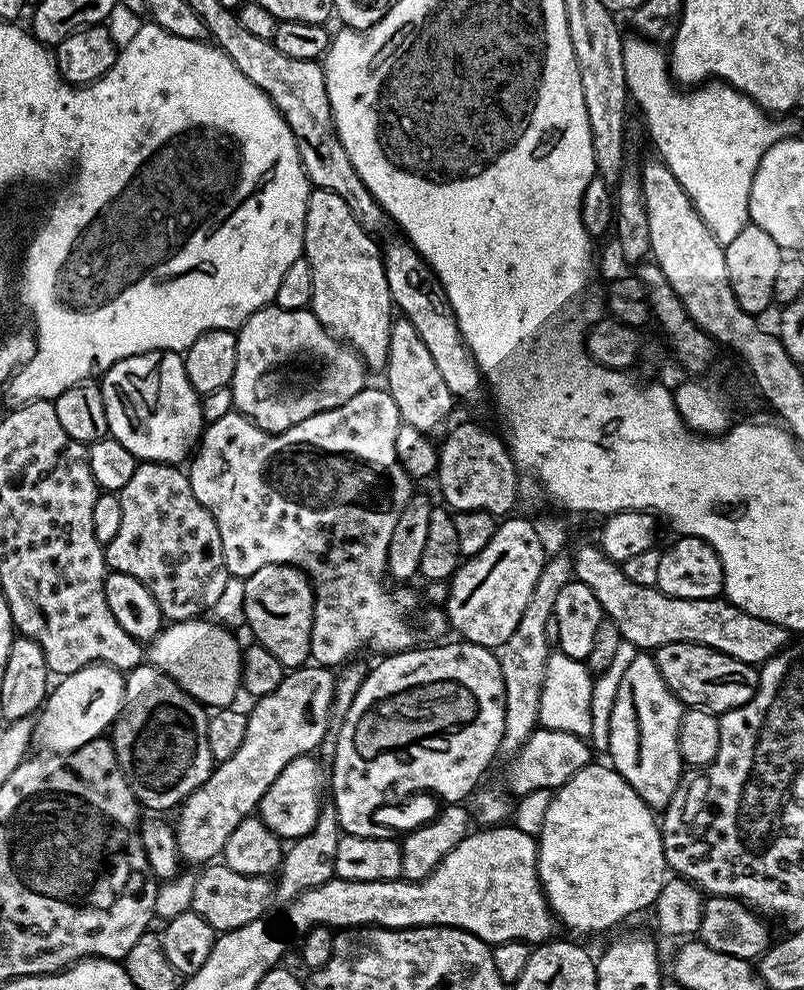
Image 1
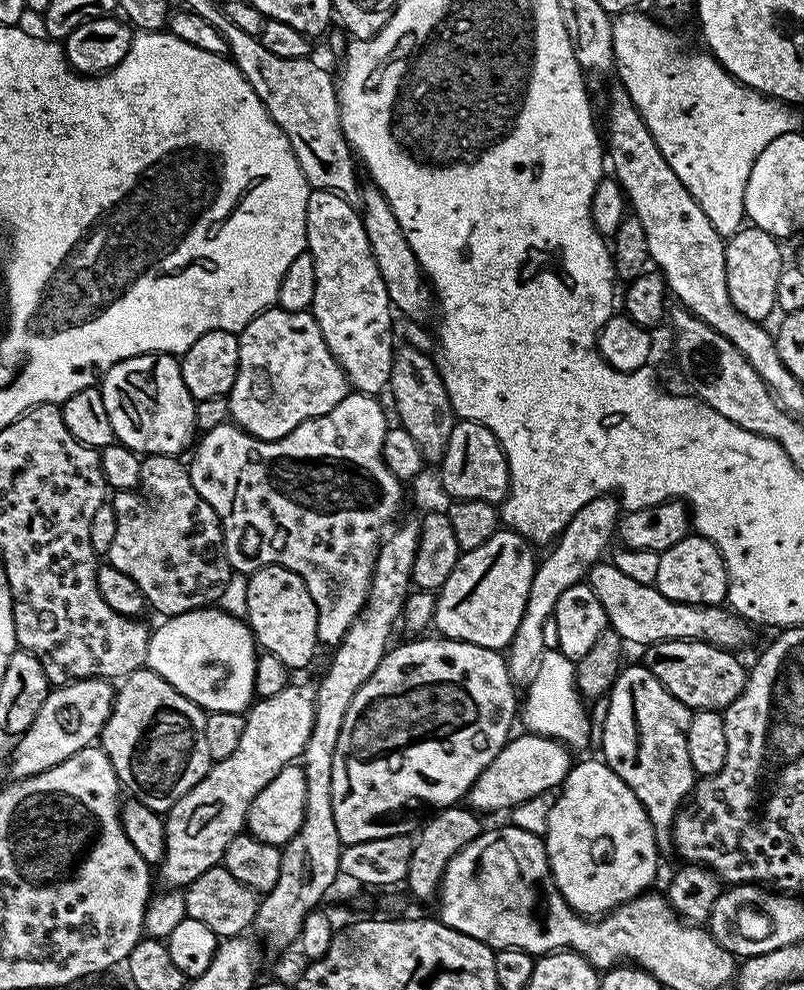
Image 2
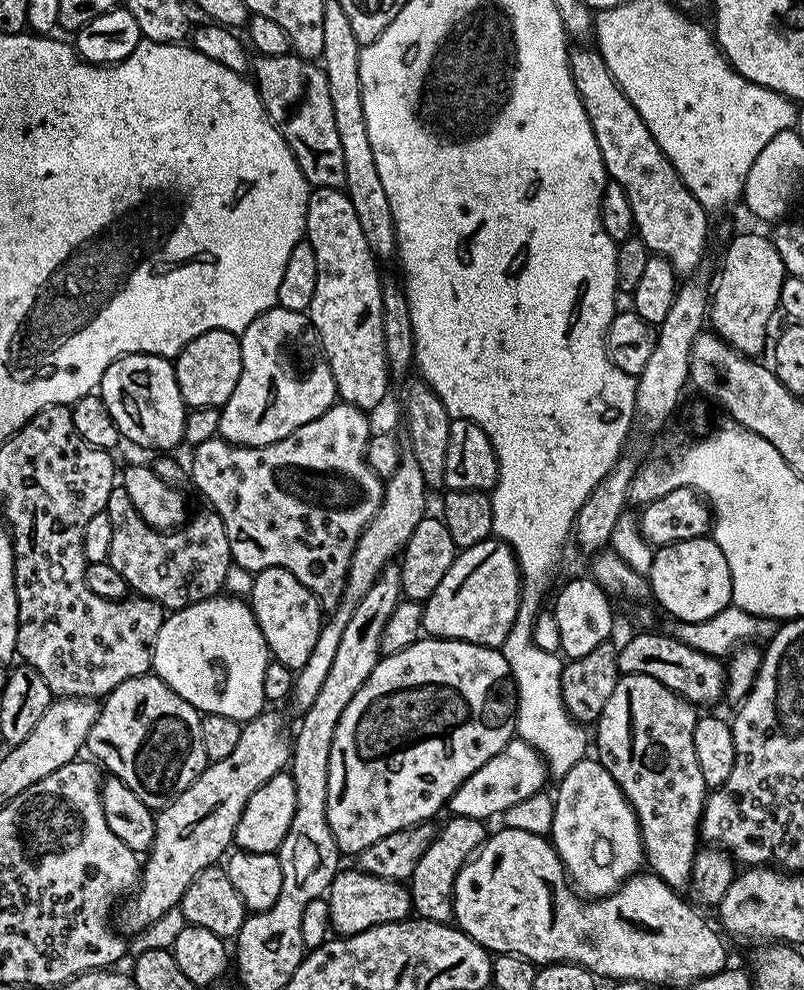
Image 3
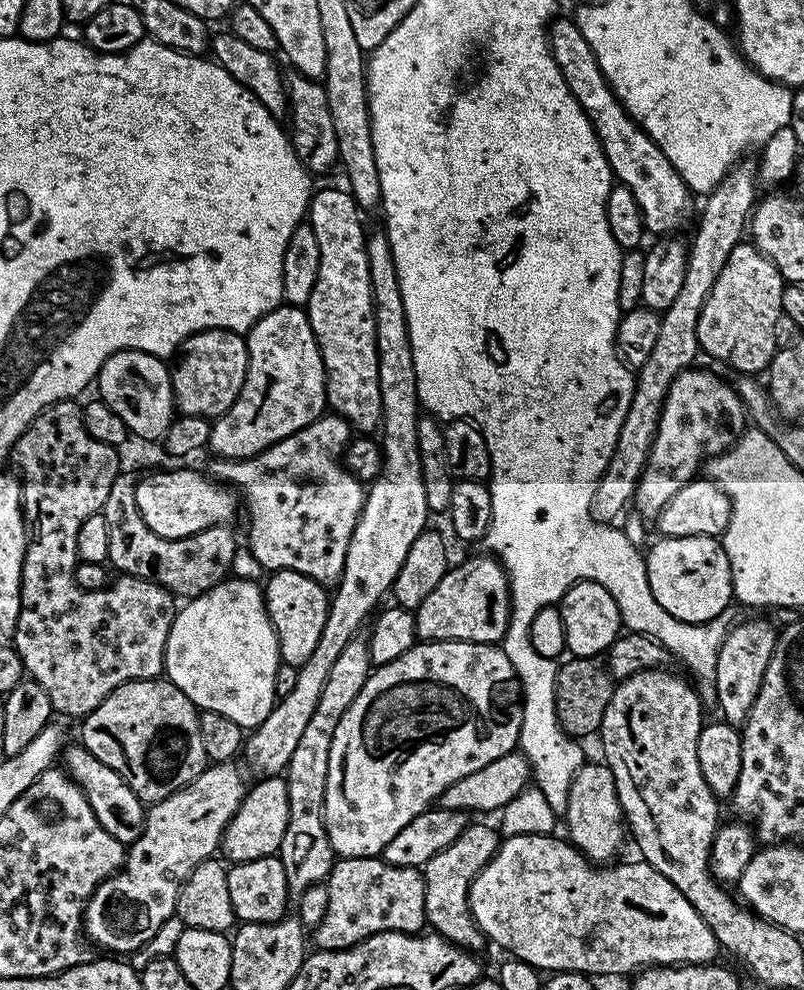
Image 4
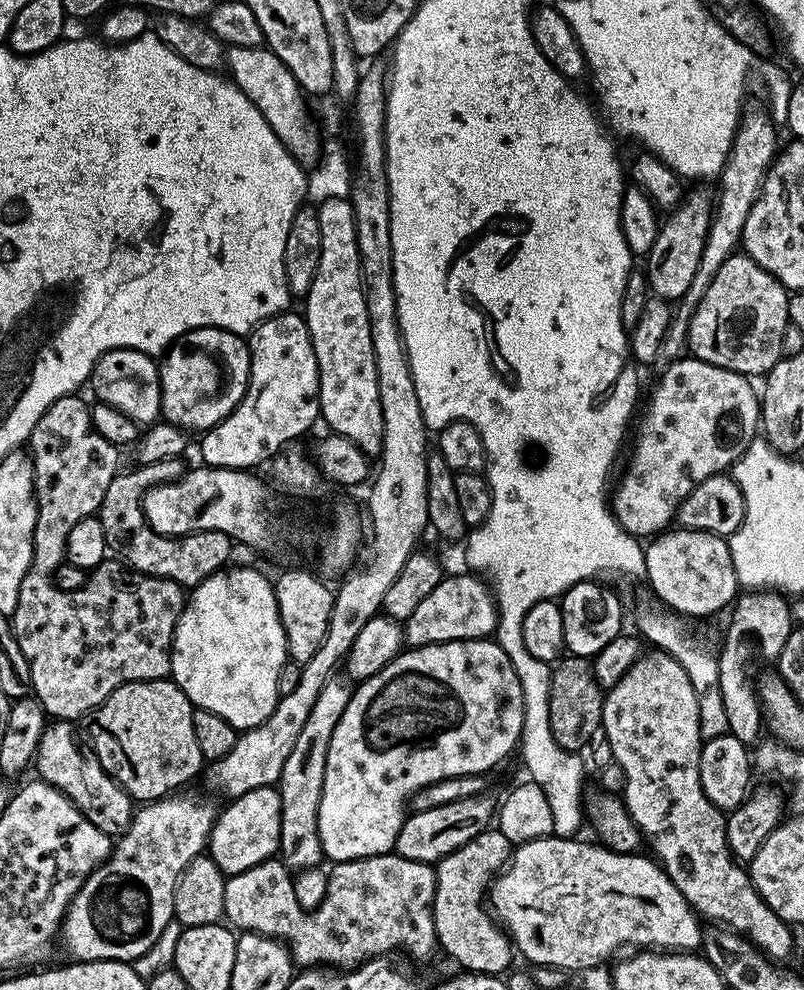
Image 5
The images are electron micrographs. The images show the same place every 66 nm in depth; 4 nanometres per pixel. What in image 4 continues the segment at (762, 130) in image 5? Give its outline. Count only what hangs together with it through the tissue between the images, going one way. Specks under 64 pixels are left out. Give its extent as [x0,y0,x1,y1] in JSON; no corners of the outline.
[588,159,758,521]

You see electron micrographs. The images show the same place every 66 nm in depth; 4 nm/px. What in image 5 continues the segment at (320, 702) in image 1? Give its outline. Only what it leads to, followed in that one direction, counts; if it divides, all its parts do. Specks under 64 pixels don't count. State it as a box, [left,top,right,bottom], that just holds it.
[62,794,218,962]

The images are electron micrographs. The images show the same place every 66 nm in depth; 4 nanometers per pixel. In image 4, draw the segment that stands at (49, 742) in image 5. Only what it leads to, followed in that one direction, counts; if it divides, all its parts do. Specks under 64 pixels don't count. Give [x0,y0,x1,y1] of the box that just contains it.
[62,742,146,846]

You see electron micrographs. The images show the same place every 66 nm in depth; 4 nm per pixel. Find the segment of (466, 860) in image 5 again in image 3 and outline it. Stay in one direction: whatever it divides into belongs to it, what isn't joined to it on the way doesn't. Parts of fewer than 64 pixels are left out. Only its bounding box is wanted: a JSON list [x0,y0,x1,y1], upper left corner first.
[410,816,486,924]

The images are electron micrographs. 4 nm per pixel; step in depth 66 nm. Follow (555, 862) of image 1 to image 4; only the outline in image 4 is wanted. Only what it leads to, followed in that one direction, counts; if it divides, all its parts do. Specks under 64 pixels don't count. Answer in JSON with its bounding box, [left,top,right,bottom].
[562,762,626,862]

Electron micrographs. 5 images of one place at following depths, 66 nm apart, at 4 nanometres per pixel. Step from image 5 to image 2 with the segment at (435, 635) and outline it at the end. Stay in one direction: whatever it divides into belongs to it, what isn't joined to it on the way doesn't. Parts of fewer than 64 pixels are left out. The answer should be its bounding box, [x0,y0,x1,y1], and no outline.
[432,530,538,649]

